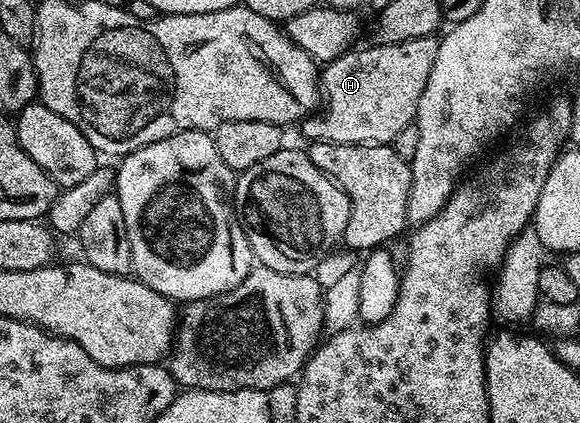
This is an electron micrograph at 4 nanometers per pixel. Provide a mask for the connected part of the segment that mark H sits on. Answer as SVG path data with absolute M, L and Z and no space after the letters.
M433 36L386 46L372 44L366 50L350 48L332 62L324 63L319 74L323 109L300 123L302 136L310 138L314 144L392 144L403 128L414 125L419 96L423 96L423 88L427 88L427 76L431 76L431 64L435 64L437 44L438 39Z

